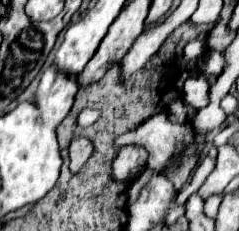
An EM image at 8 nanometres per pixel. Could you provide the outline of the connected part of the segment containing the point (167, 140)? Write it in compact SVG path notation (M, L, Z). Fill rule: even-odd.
M165 111L148 119L137 129L119 136L117 145L143 145L149 153L149 171L145 175L139 175L139 179L133 181L127 189L128 206L137 200L139 189L151 177L155 177L155 169L163 167L165 161L175 153L175 149L181 143L189 143L191 137L193 135L189 133L189 127L183 123L171 123Z

